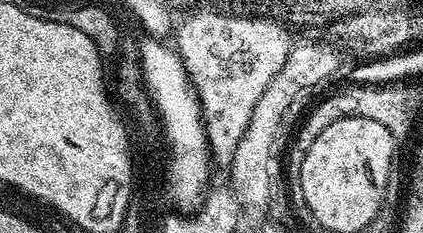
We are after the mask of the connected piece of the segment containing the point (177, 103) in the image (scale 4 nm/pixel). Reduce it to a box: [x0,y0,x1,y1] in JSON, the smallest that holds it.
[141,37,211,211]

